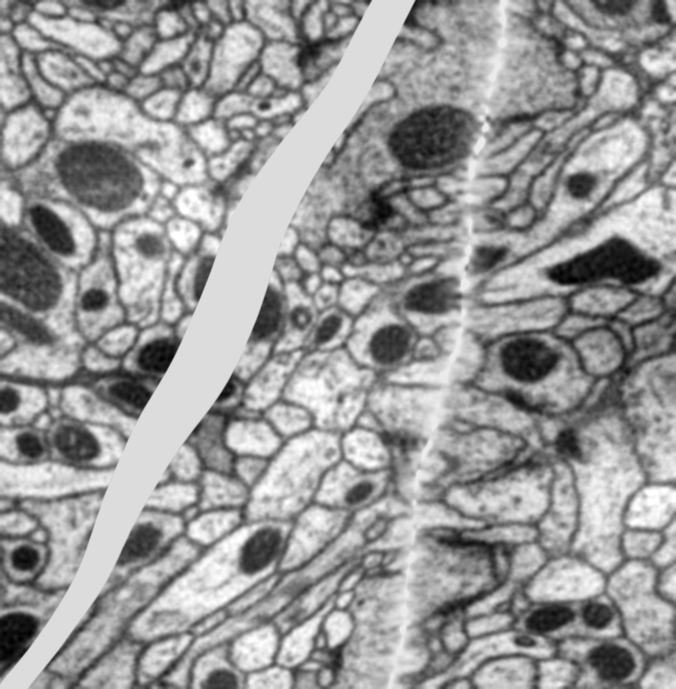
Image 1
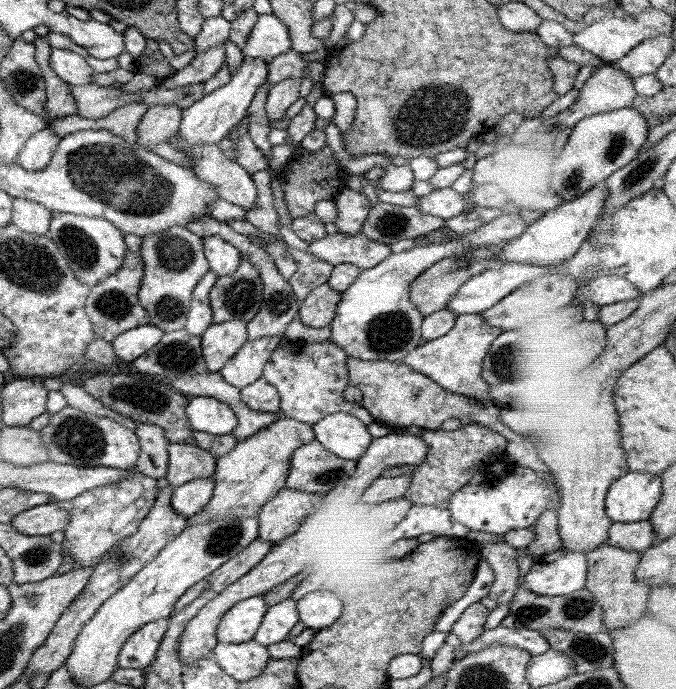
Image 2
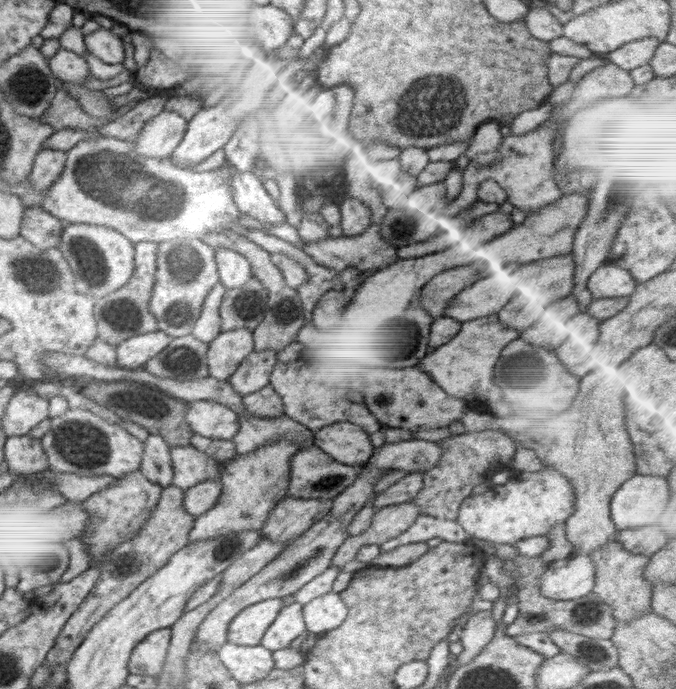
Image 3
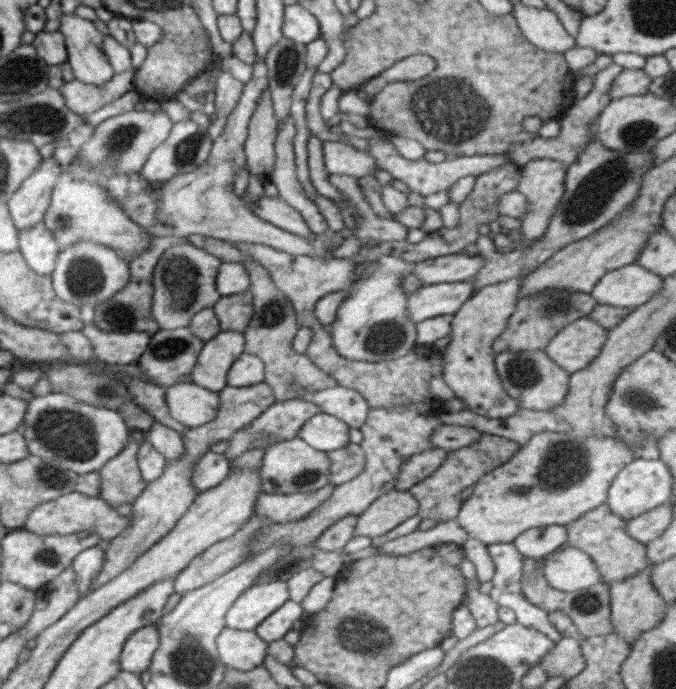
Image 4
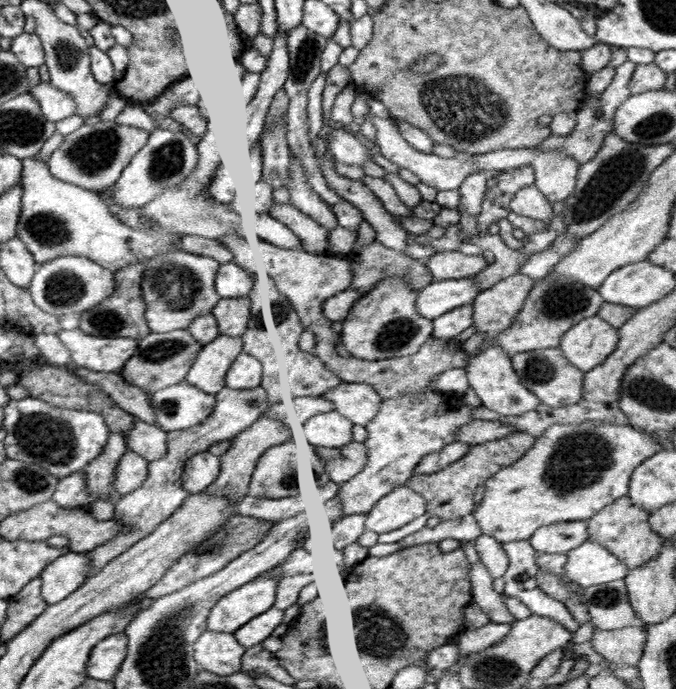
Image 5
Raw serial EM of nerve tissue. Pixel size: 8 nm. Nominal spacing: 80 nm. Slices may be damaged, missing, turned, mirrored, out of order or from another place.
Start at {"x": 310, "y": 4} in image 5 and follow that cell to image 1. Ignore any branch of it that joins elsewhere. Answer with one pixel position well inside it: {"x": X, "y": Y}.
{"x": 241, "y": 44}

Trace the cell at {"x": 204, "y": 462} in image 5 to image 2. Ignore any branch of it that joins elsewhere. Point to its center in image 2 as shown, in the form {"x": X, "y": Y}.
{"x": 189, "y": 499}

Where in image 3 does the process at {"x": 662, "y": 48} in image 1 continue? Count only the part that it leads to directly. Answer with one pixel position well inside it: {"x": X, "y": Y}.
{"x": 633, "y": 55}

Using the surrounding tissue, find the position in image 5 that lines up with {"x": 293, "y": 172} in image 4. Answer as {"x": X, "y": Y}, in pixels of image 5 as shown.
{"x": 304, "y": 169}

